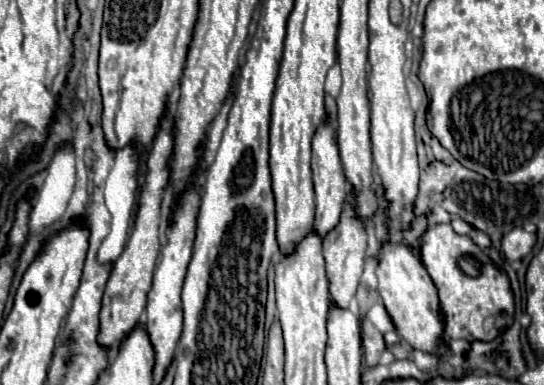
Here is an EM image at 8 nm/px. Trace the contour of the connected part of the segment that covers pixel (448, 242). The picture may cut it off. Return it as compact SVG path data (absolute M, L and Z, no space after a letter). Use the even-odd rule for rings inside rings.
M450 224L430 226L426 230L426 234L420 238L420 256L422 256L422 262L424 262L432 282L438 288L440 306L442 306L442 312L446 314L446 336L456 338L456 340L468 340L468 342L474 342L474 340L492 342L498 334L502 334L508 326L512 326L514 294L510 288L510 280L508 280L506 272L498 270L492 264L492 260L468 236L456 234Z

